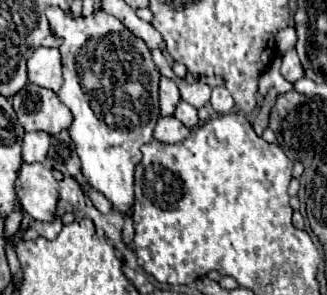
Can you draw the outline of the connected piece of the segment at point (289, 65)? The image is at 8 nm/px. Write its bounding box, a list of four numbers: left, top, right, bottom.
[281,50,305,82]

